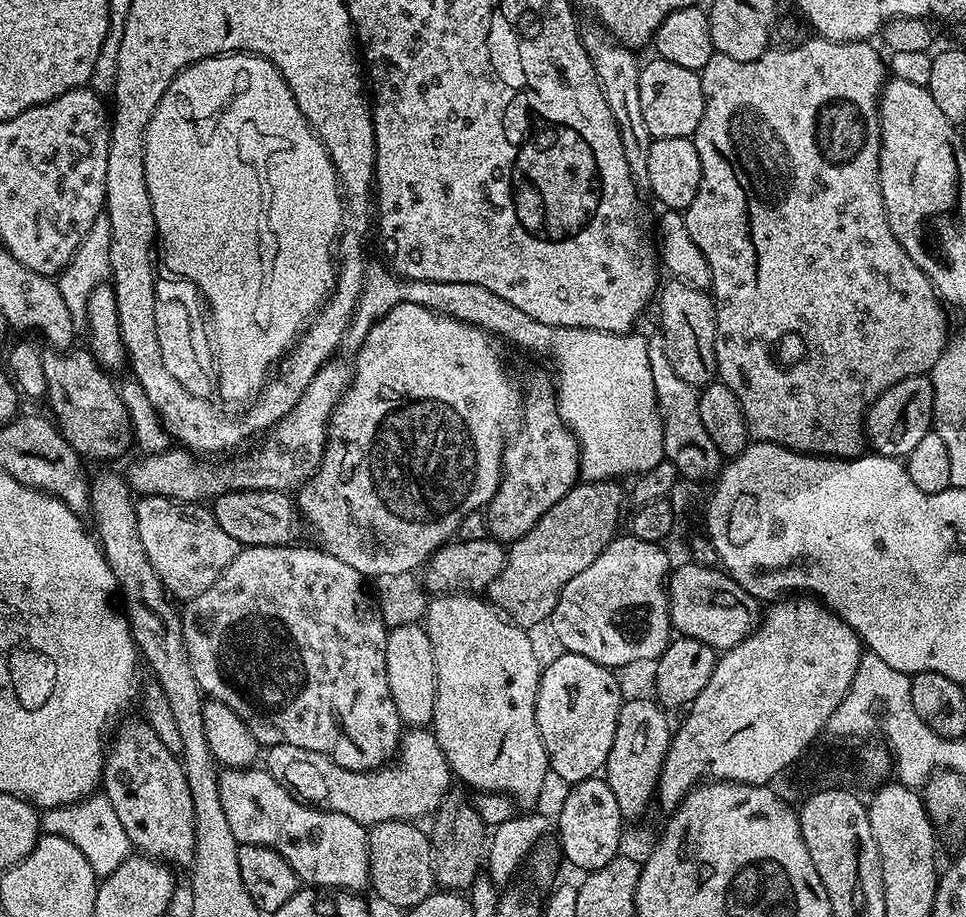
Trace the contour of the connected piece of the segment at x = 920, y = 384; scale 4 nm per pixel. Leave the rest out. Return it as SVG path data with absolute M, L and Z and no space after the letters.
M927 375L902 378L902 382L887 388L865 412L867 447L877 456L906 458L916 446L929 439L933 431L933 406L934 390Z

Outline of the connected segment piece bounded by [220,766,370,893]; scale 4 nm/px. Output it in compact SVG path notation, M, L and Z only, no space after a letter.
M260 766L224 768L220 772L220 797L222 810L226 810L226 822L230 822L236 843L257 844L280 852L294 870L297 881L320 889L347 890L352 893L359 893L362 890L360 888L369 887L368 828L354 822L354 818L346 818L346 814L329 812L323 807L301 802Z

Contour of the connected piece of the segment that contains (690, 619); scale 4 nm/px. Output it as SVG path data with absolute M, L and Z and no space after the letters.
M685 562L671 569L666 581L668 613L673 629L681 636L693 636L706 646L727 650L738 646L755 630L762 619L762 604L751 596L727 572L719 567L707 568L693 562Z

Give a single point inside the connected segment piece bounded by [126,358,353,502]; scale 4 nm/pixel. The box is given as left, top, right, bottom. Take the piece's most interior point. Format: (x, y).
(290, 454)

